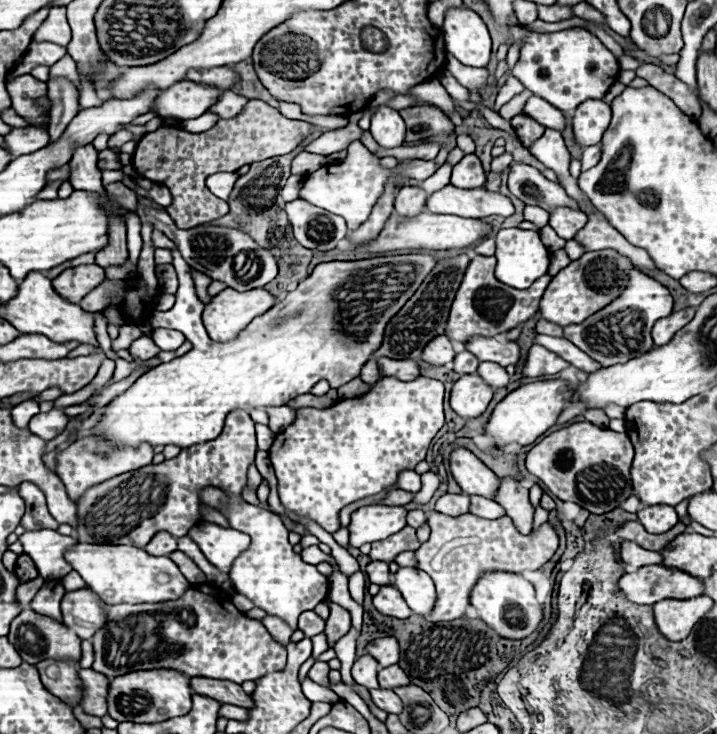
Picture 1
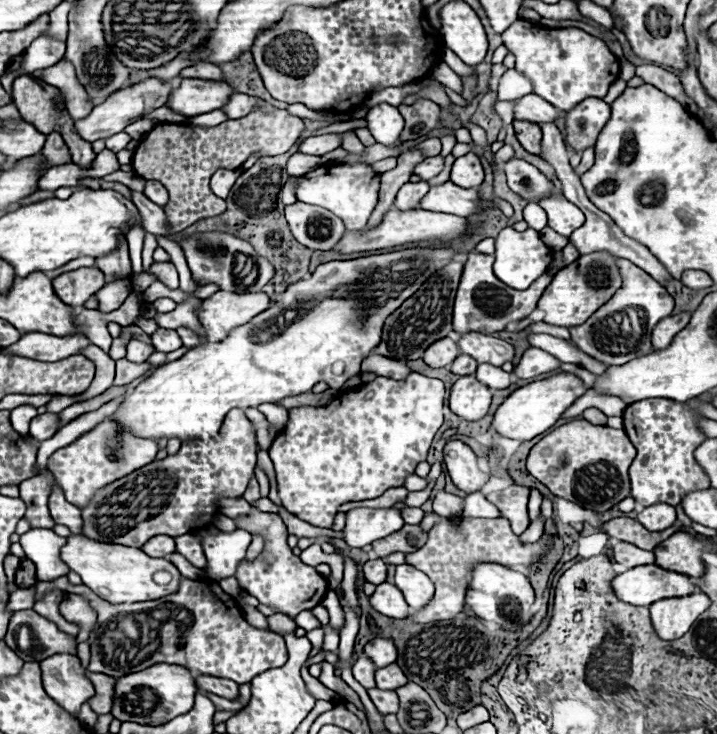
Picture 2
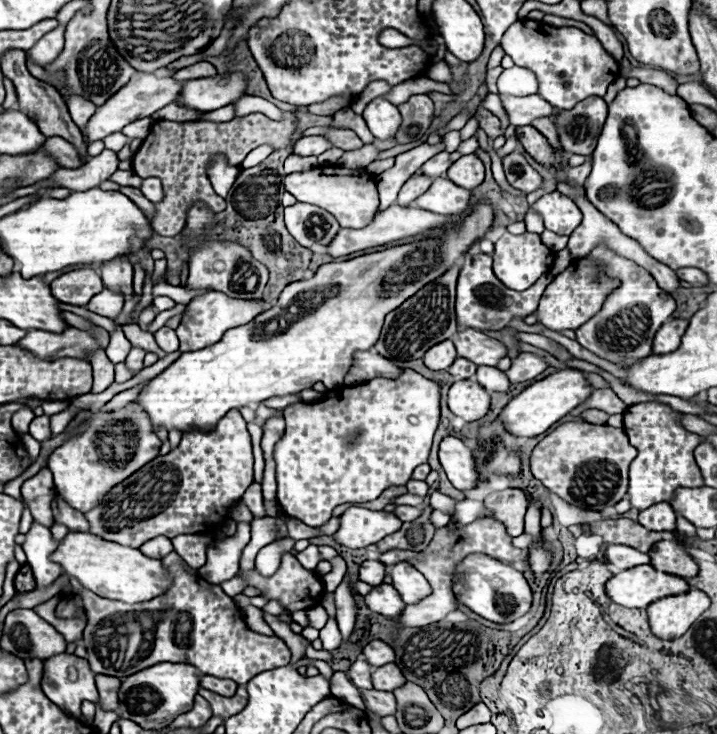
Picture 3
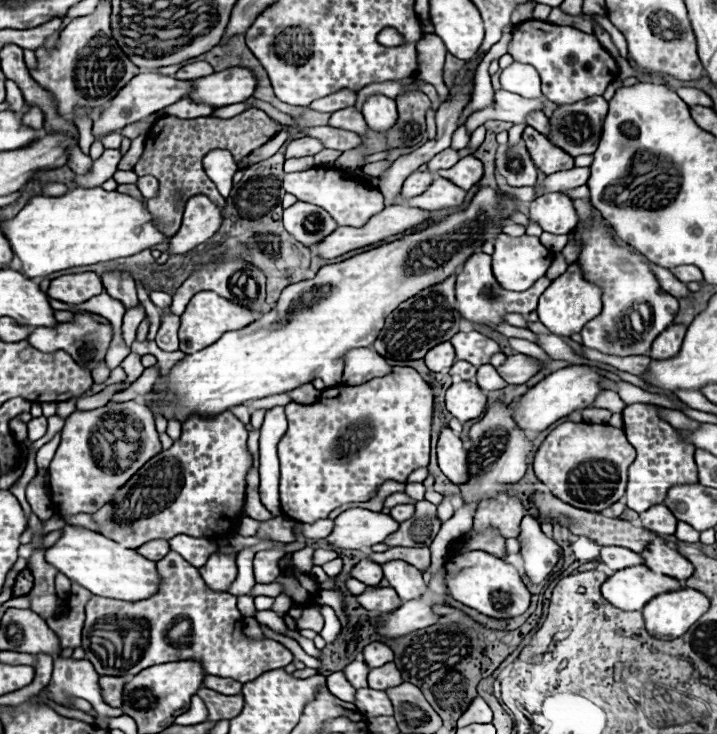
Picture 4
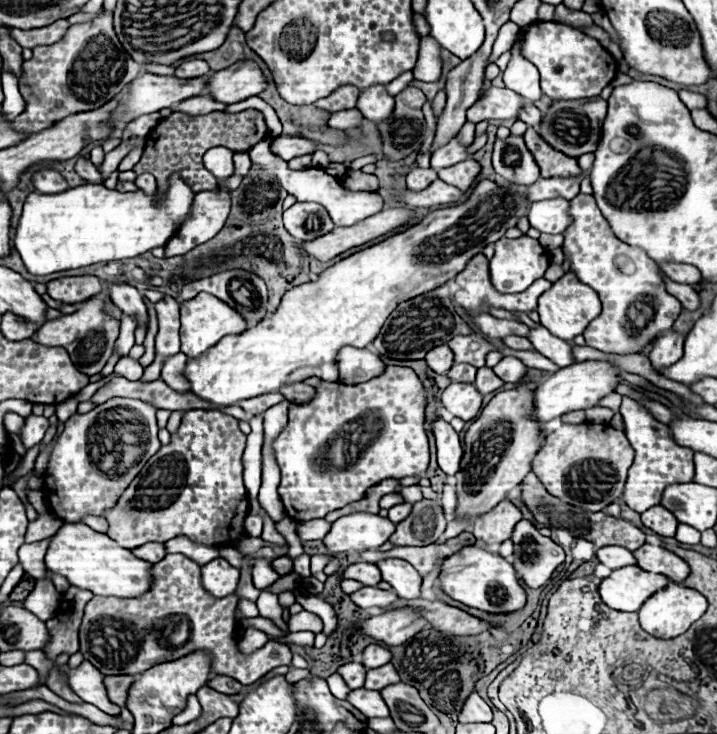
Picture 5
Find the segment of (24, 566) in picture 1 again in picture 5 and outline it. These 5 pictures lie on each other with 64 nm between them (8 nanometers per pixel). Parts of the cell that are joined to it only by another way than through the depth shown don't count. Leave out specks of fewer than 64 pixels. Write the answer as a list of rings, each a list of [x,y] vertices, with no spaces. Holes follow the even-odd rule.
[[[24,576],[22,582],[12,590],[10,600],[12,600],[12,602],[20,602],[20,600],[24,600],[24,598],[32,592],[32,588],[34,588],[34,580],[32,580],[30,576]]]

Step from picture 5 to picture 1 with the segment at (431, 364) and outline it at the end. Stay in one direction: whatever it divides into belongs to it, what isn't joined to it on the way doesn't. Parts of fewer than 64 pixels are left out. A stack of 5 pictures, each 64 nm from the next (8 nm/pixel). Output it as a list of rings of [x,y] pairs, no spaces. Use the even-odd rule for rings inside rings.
[[[438,336],[436,340],[428,342],[428,346],[422,352],[422,360],[432,366],[450,364],[454,360],[454,356],[456,356],[456,350],[454,350],[448,336]]]

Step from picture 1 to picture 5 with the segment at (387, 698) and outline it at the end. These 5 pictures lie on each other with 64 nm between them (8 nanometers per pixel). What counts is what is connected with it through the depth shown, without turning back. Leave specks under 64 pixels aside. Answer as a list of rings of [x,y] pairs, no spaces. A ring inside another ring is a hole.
[[[360,688],[360,690],[352,690],[346,696],[346,700],[368,718],[386,718],[388,716],[388,706],[380,698],[380,692]]]

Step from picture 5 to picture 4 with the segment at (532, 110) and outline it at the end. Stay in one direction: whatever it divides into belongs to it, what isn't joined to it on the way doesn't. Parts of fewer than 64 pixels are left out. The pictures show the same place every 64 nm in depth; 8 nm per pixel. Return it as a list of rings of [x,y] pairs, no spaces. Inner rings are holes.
[[[532,112],[532,114],[528,114],[528,118],[526,118],[526,124],[528,126],[532,126],[532,128],[536,128],[538,132],[542,132],[542,134],[548,134],[548,118],[544,116],[544,112]]]

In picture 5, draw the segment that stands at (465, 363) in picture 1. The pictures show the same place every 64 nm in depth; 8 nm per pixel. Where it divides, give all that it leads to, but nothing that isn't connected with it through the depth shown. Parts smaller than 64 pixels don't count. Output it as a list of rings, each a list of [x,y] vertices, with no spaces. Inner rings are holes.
[[[452,366],[452,370],[448,372],[450,382],[474,382],[476,370],[472,370],[472,366]]]

